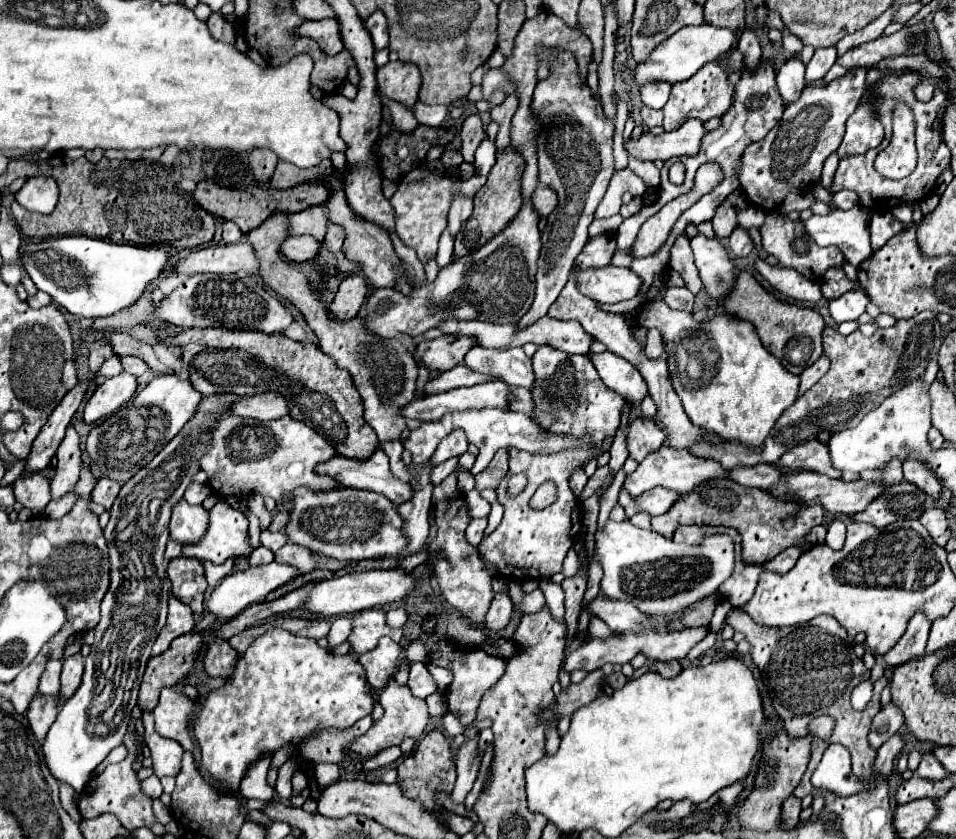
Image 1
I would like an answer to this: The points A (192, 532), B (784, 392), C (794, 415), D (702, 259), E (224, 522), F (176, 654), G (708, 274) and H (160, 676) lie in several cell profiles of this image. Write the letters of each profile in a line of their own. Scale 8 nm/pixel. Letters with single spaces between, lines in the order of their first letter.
A
B
C
D G
E
F H

